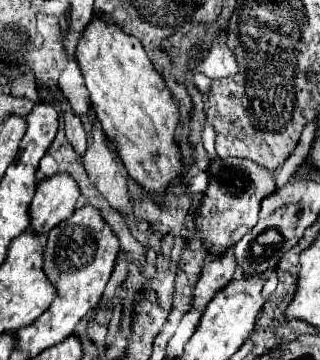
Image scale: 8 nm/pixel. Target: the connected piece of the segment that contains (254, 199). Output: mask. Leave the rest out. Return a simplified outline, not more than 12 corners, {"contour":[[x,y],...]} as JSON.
{"contour":[[212,159],[194,219],[222,255],[258,223],[274,173]]}

